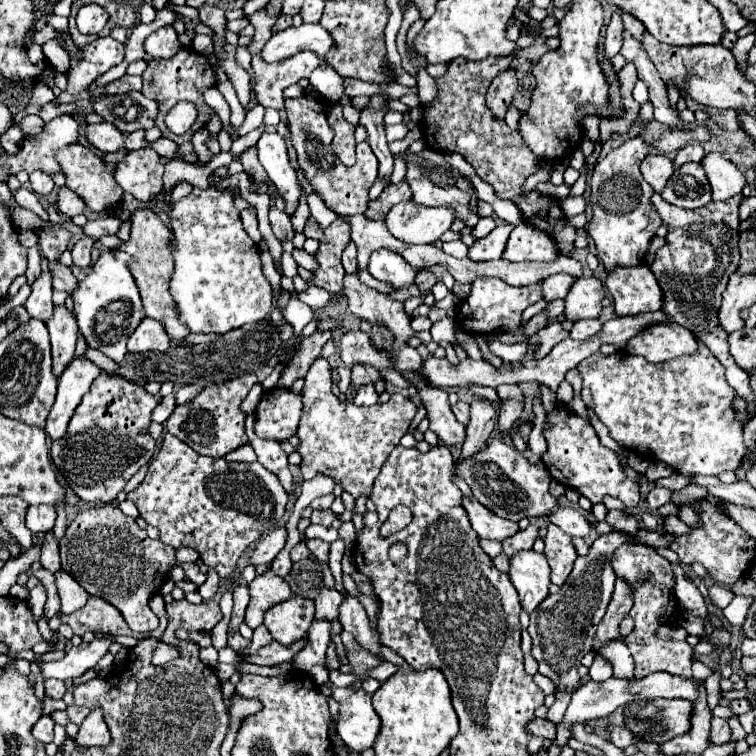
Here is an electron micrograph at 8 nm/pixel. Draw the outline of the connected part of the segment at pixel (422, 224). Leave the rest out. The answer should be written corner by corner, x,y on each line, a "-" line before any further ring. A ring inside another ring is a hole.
408,200
396,204
386,216
388,232
406,244
432,244
450,230
454,216
446,208
422,208

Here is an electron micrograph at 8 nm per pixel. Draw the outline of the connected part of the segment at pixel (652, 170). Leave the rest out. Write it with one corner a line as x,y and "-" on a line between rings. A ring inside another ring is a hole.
648,154
642,164
640,164
640,172
646,178
646,182
650,182
650,186
656,192
662,192
662,188
666,186
668,178
674,172
674,164
668,156
662,154

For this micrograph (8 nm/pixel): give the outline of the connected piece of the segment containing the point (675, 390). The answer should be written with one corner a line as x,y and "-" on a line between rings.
700,344
690,356
680,356
660,364
650,364
642,356
616,350
614,354
600,354
582,360
578,364
582,374
582,400
590,410
596,412
600,422
608,428
610,438
622,448
638,452
642,458
662,460
678,474
706,474
718,476
726,470
736,470
744,456
742,424
734,420
730,402
734,400
734,390
726,384
722,364
712,356
712,352

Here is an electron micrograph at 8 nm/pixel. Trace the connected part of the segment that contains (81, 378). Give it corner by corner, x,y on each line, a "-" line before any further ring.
76,358
68,364
68,368
62,372
58,380
58,392
54,406
46,418
46,434
52,440
60,440
66,434
68,422
80,404
82,396
88,392
90,384
98,378
102,370
92,364
88,358

